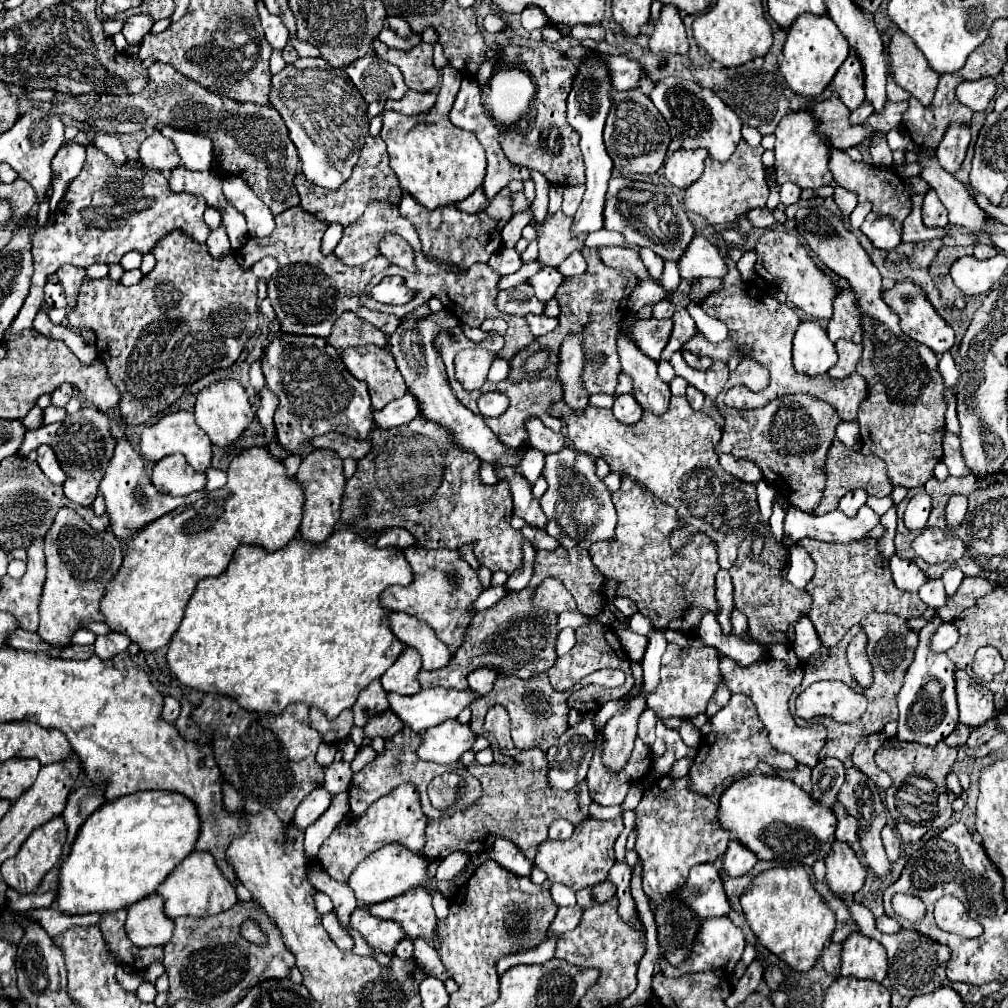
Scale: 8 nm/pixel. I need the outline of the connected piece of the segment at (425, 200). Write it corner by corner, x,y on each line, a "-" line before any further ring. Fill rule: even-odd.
445,66
441,70
441,83
437,104
429,114
405,116
393,110
383,112
381,138
387,144
391,170
397,174
403,192
409,192
427,210
457,204
477,190
485,178
485,150
473,132
461,130
451,124
449,112
459,92
463,76

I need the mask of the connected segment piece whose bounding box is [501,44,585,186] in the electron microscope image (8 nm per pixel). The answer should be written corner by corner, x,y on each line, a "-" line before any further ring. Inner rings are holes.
515,44
505,46
501,52
501,62
511,66
523,62
523,70
527,70
533,76
537,86
537,92
533,98
533,124
525,126
525,130
523,128
505,130
501,134
503,152
515,164
541,172
551,184
575,186
577,174
585,174
585,166
583,166
583,156
579,150
579,134
571,130
571,126
565,120
565,104
567,104
573,78
577,74
577,64
565,62
565,58
561,58
561,52
545,44
539,48
527,48
527,46
515,46

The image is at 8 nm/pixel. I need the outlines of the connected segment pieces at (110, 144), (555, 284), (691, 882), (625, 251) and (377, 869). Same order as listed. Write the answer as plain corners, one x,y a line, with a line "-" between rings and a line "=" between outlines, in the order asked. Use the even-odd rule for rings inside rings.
94,134
93,142
97,148
101,148
115,166
125,166
127,164
127,158
125,158
125,152
121,150
121,142
115,134
=
541,266
539,272
535,276
531,276
531,286
535,288
535,294
537,298
541,298
543,302
551,300
555,294
557,294
557,288
563,284
565,276
557,270
557,268
551,268
551,266
=
713,864
695,866
685,888
679,892
679,898
685,900
701,918
727,916
731,912
721,876
=
603,246
603,248
599,248
599,254
601,254
601,260
605,262
605,266
609,266
609,268
633,272
639,280
653,280
647,266
639,258
639,254
631,248
623,248
623,246
607,248
607,246
=
387,844
383,848
379,848
377,852
373,852
369,858
365,858
357,870
351,874
349,878
349,886
353,888
353,892
357,894
359,904
369,906
373,902
385,902
389,898
395,898
407,890
413,888
425,888
433,894
433,906
437,908
437,918
443,920
449,912
449,902
439,896
439,892
431,886
431,878
429,878
429,860
427,856
423,856
421,852
411,852
409,848
401,846
401,844

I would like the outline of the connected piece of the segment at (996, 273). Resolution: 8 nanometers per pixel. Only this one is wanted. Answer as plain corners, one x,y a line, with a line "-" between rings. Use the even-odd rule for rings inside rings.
997,254
989,260
977,260
975,256
963,256
953,262
951,278
957,288
961,288
967,296
983,294
995,286
995,282
1003,276
1007,268
1007,258

